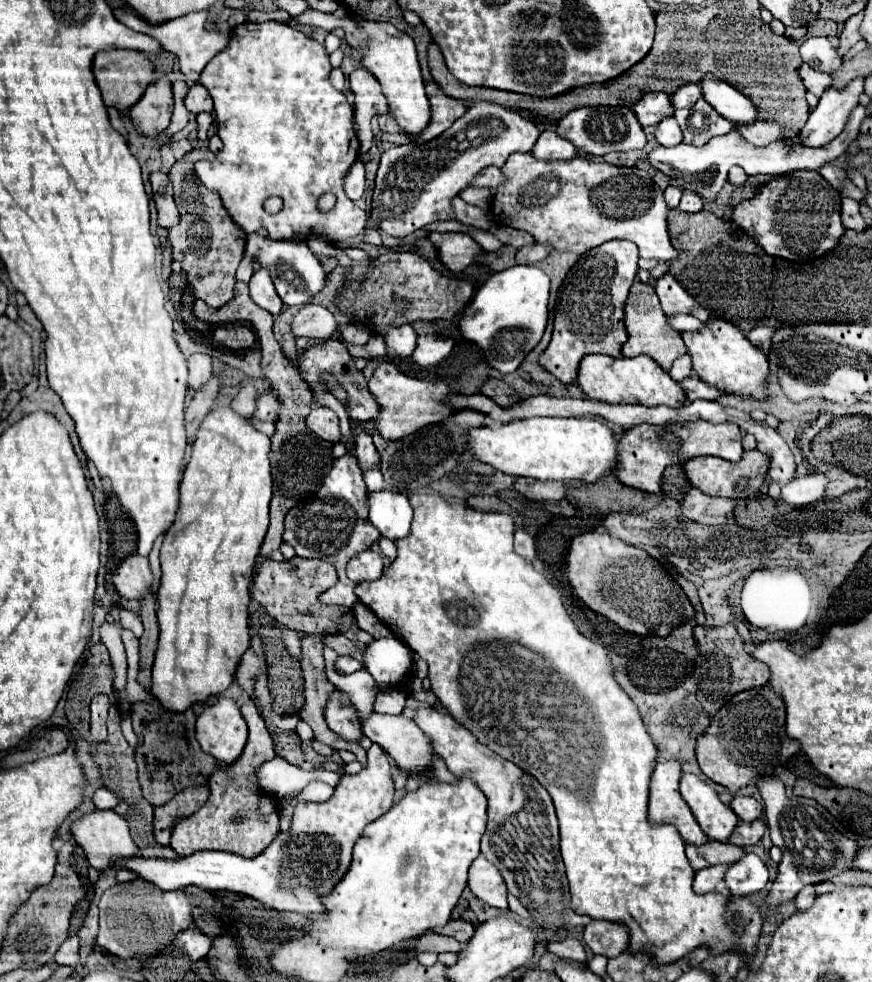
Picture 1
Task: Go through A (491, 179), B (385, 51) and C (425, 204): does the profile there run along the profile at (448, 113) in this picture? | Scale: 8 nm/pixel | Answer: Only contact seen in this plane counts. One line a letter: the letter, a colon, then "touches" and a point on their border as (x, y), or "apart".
A: apart
B: touches (431, 114)
C: touches (442, 132)

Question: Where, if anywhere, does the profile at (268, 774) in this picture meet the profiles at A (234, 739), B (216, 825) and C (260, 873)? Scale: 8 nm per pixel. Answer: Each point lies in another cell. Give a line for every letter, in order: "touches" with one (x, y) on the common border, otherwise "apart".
A: apart
B: touches (257, 773)
C: touches (339, 781)

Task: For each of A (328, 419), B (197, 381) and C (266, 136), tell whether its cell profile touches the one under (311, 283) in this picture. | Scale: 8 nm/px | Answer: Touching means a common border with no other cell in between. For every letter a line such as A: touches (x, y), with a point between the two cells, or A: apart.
A: apart
B: apart
C: touches (286, 240)

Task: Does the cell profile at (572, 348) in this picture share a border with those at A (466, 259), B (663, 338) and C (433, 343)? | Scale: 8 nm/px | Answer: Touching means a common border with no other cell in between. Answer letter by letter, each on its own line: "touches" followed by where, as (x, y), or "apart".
A: apart
B: touches (624, 316)
C: apart

